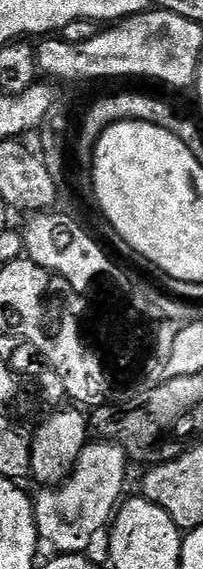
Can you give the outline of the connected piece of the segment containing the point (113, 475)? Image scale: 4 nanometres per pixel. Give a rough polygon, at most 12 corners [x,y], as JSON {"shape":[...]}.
{"shape":[[89,441],[35,496],[36,534],[87,552],[122,499],[129,452]]}

